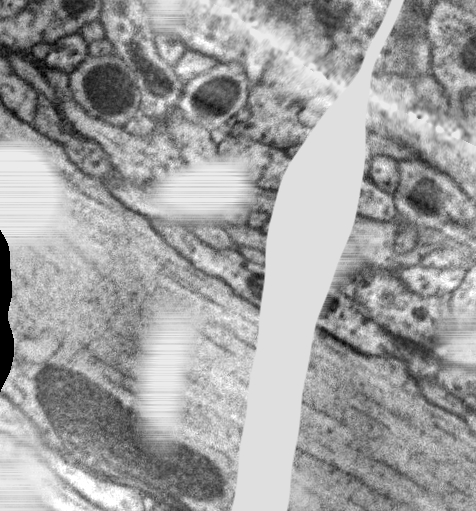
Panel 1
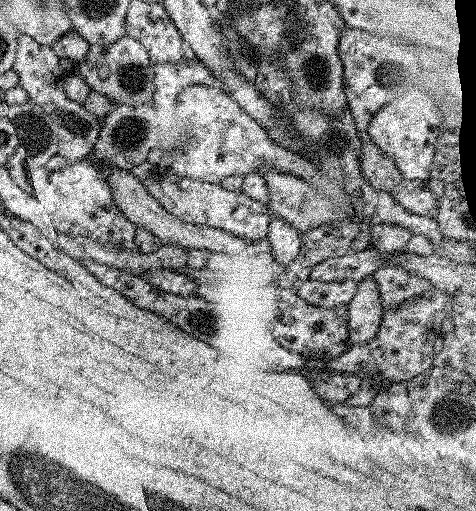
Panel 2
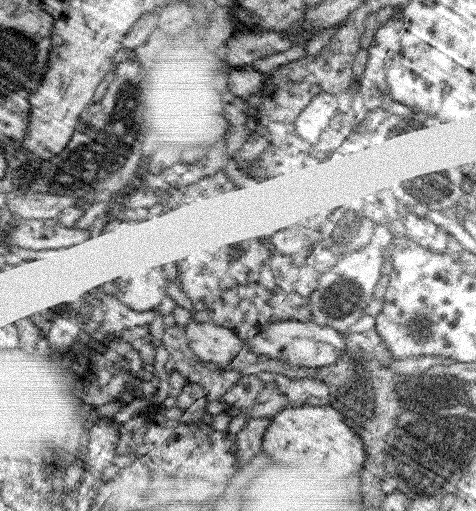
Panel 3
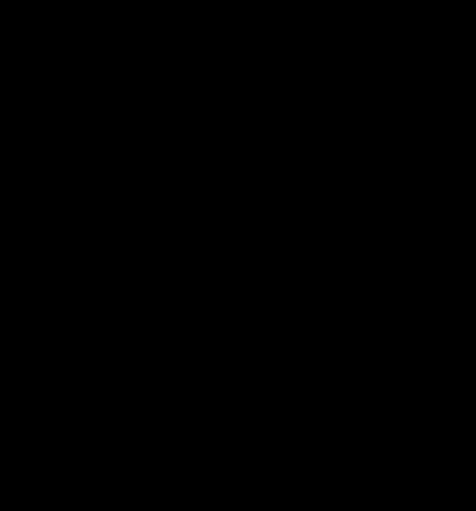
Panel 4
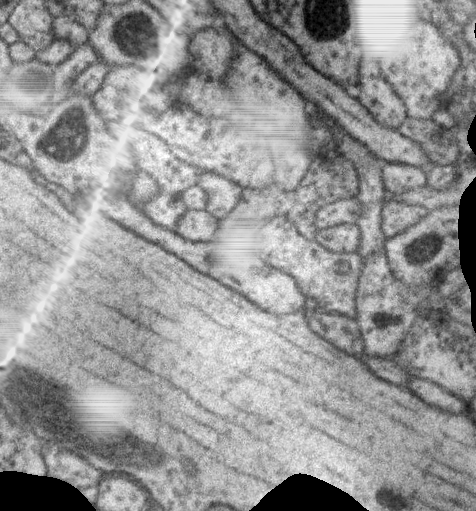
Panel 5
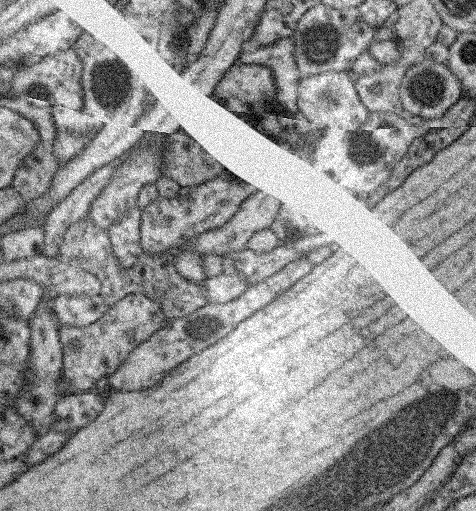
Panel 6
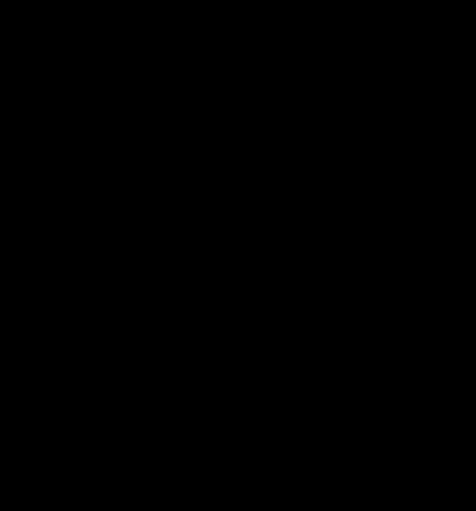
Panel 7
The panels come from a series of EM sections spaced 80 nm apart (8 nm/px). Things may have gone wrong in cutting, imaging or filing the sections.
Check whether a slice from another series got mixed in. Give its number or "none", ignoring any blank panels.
3

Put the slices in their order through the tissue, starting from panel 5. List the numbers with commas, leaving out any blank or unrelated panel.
5, 6, 2, 1

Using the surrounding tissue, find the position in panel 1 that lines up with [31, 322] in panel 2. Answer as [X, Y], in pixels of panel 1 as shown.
[85, 239]

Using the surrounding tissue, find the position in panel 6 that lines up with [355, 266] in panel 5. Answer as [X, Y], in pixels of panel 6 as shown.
[60, 344]

